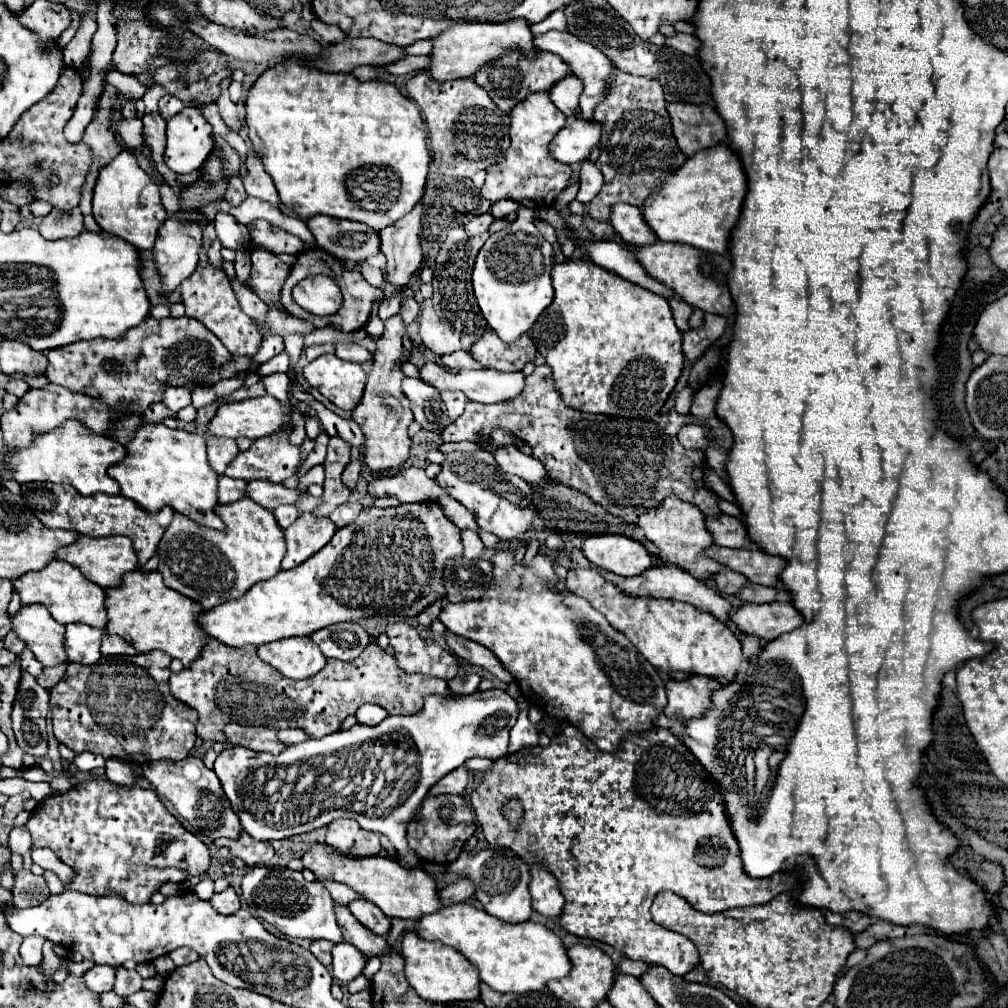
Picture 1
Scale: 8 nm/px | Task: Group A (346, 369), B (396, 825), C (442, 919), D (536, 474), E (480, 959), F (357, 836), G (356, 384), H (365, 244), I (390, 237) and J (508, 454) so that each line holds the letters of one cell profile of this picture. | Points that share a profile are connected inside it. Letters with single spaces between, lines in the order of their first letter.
A G
B
C E
D J
F
H
I

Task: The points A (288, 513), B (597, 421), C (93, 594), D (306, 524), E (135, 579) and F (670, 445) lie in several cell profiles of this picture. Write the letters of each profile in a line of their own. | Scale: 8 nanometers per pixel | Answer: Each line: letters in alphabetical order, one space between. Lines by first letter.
A
B F
C
D
E

